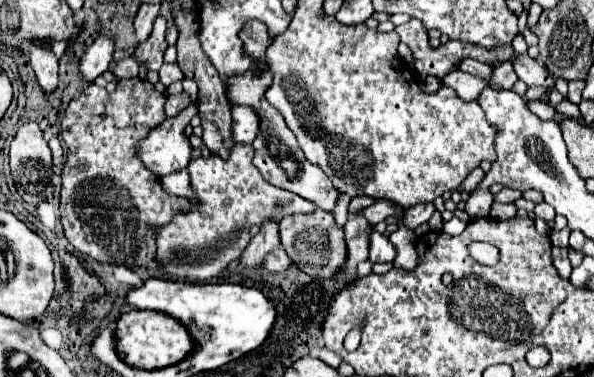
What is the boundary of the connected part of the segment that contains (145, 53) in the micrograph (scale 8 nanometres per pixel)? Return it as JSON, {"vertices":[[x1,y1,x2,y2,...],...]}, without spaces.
{"vertices":[[158,16,152,28,152,34,146,42,138,44,134,50,134,58,144,64,148,70,160,70,164,50,166,50,166,19]]}

